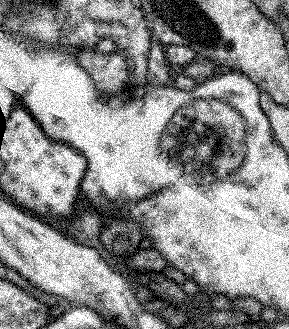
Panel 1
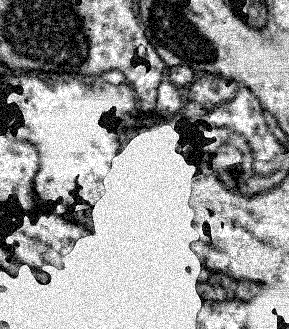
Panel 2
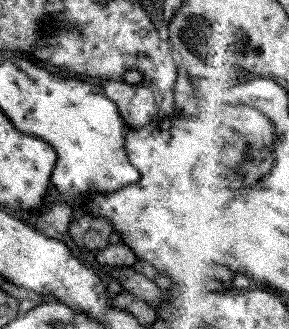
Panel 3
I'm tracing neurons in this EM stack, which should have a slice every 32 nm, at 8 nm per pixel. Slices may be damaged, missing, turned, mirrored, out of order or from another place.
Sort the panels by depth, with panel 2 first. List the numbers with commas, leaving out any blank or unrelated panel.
2, 1, 3

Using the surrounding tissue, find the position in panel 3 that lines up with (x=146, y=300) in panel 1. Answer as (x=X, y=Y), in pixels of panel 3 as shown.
(x=116, y=295)

